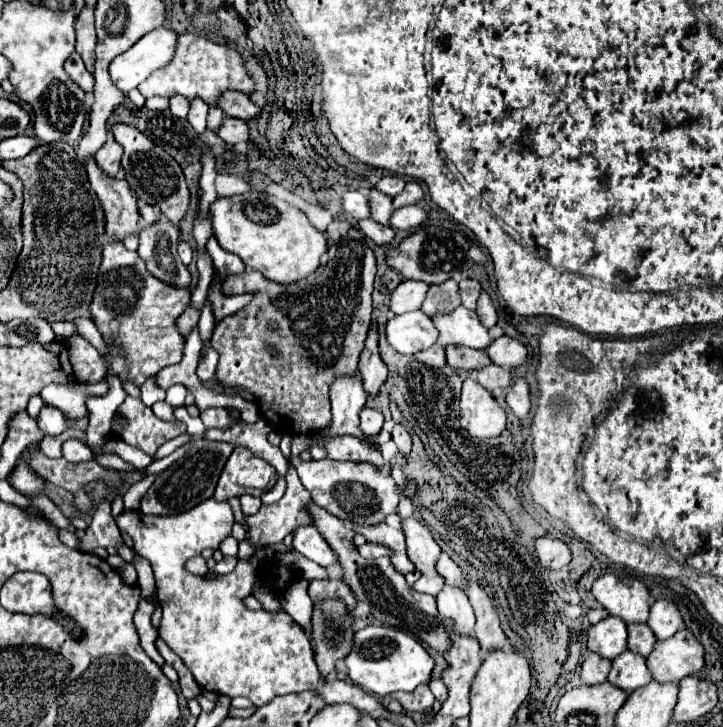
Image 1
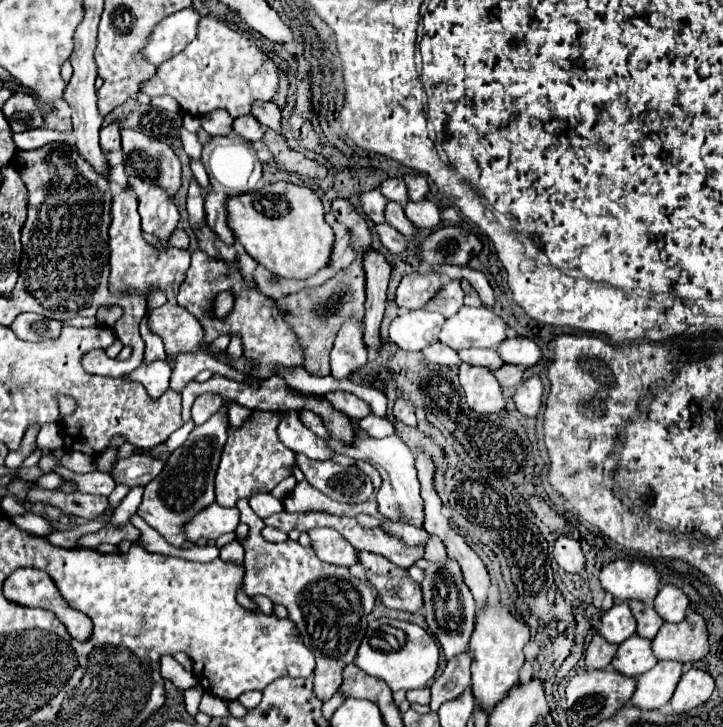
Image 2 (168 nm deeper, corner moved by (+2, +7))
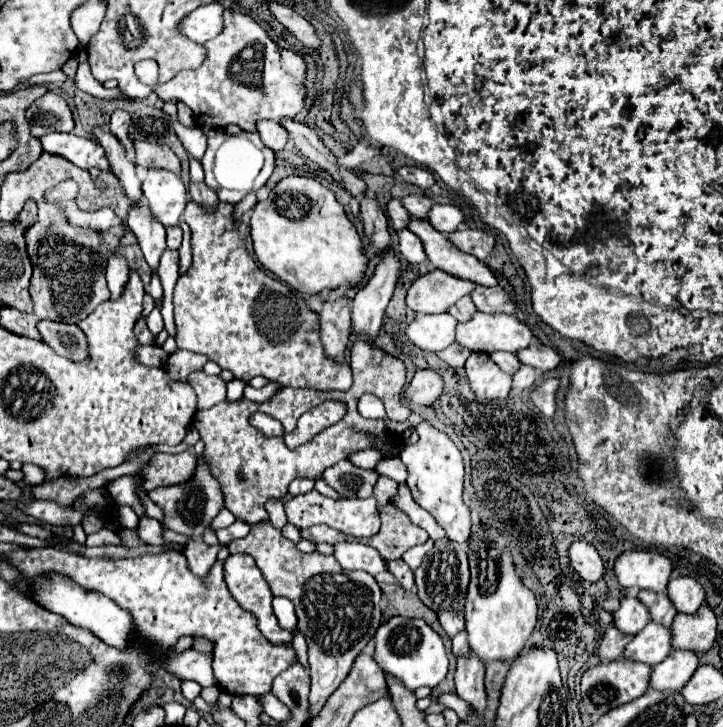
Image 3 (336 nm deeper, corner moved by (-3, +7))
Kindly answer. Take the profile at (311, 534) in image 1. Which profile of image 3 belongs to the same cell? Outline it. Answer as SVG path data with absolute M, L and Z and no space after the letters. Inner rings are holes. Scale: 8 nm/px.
M357 540L355 542L337 542L337 544L333 544L333 548L335 548L333 556L345 570L365 570L373 576L377 572L387 570L385 560L379 556L379 552L375 548L369 548L363 542L357 542Z

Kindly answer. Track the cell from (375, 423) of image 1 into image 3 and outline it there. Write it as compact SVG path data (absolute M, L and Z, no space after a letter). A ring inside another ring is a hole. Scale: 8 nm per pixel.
M189 202L183 212L183 220L193 232L193 264L189 272L177 280L173 296L177 348L207 356L221 368L231 370L233 376L241 378L243 382L249 382L255 376L265 376L267 380L281 382L291 388L313 388L321 392L349 390L353 384L351 368L347 364L337 366L325 358L317 334L317 314L307 308L301 294L293 292L281 280L271 278L255 264L255 260L247 254L245 244L237 236L237 224L231 220L231 214L233 206L221 202L211 214L203 212L195 202Z

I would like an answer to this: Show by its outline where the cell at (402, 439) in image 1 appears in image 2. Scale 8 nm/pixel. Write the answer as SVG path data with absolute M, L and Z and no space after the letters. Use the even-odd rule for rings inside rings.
M400 396L400 398L396 400L396 404L394 404L394 418L396 418L398 422L402 422L402 424L408 424L408 426L416 426L414 404L412 404L408 398Z

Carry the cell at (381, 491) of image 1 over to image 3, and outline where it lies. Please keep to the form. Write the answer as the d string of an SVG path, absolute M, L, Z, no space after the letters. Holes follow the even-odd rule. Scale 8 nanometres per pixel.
M341 460L323 472L327 486L343 494L345 498L369 498L373 494L377 478L379 474L375 470L363 470L347 460Z

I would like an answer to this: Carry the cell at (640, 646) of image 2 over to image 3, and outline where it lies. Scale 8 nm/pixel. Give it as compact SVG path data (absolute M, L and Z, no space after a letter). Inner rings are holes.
M649 622L625 648L625 658L657 666L669 656L669 628Z

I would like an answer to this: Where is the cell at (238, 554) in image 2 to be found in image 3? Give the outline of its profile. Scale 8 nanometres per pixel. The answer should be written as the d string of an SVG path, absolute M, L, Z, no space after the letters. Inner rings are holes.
M231 554L227 560L225 560L225 582L229 586L229 592L233 594L233 598L241 604L241 608L245 608L247 612L251 612L255 618L257 618L257 628L263 632L263 636L269 640L269 642L291 642L293 640L293 634L289 630L283 630L273 614L273 608L271 608L271 600L273 600L273 594L269 592L265 580L261 578L261 570L257 568L255 560L247 554Z

